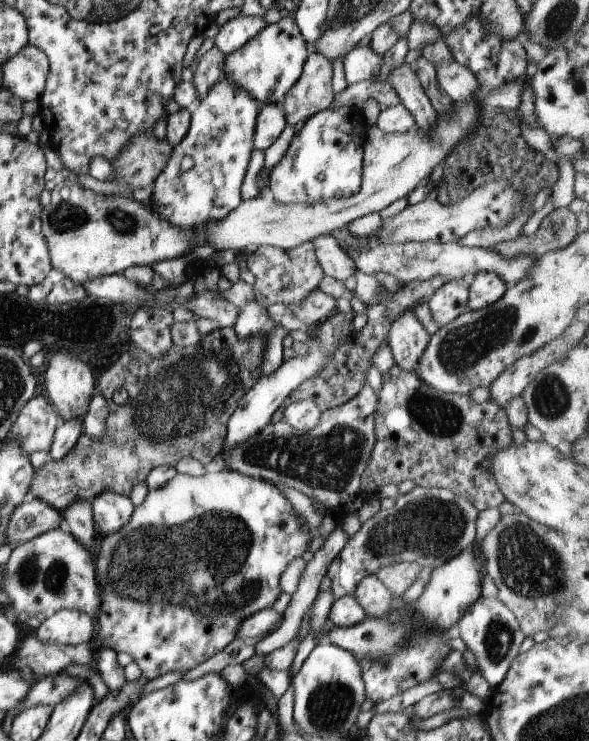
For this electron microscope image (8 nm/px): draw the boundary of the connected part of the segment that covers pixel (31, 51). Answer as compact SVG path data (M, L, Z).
M27 45L16 57L2 65L3 84L24 103L38 102L42 97L49 74L46 54Z

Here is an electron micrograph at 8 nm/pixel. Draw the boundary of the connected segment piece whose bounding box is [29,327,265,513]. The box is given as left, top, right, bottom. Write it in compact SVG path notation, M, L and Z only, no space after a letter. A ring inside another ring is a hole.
M215 327L210 334L206 334L194 345L172 346L170 354L164 354L160 359L150 357L139 347L122 354L120 360L110 366L98 380L97 388L109 406L105 438L98 441L83 433L78 438L76 445L62 459L56 461L48 458L48 461L39 470L33 472L29 487L30 497L44 502L54 511L62 513L75 501L81 499L91 502L97 495L105 491L115 491L129 496L132 488L137 483L146 480L149 472L155 467L174 467L186 456L196 458L206 468L223 450L227 438L228 420L236 411L239 401L255 383L257 384L262 374L264 341L265 330L247 340L240 341L236 337L233 327ZM132 358L144 360L148 366L148 374L145 377L134 376L130 372L128 365ZM118 386L124 386L129 392L130 402L125 406L118 407L113 402L113 392ZM168 422L172 422L174 428L172 426L164 428ZM111 452L116 454L114 458L120 462L119 468L114 468L114 470L106 468L106 454Z

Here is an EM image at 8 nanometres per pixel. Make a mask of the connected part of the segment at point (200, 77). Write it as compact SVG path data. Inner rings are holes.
M214 46L200 58L192 80L198 95L202 98L225 72L225 55Z

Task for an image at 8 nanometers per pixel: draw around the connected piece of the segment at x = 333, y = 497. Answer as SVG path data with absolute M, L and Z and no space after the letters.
M368 384L348 403L322 413L312 431L298 432L283 420L270 422L254 438L228 449L223 467L274 485L291 487L318 500L328 510L354 507L362 498L361 475L366 471L376 442L376 406L376 392Z

